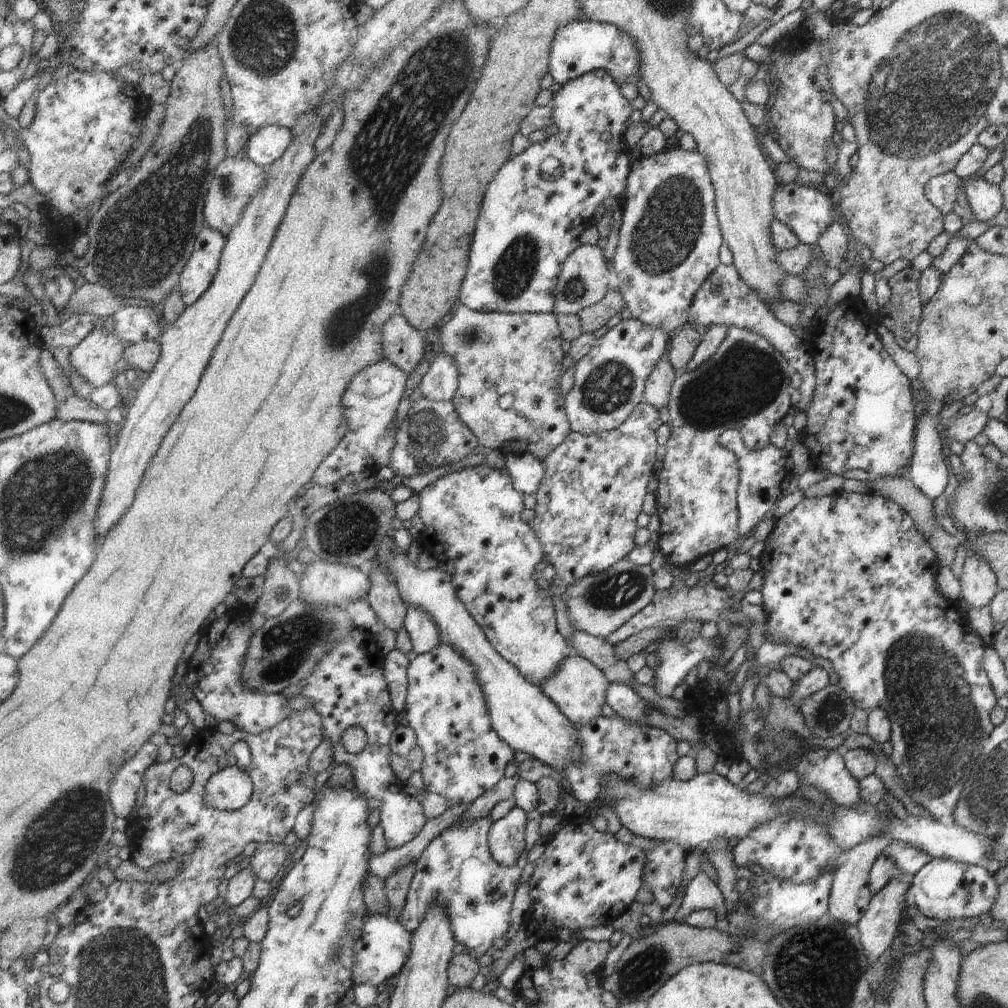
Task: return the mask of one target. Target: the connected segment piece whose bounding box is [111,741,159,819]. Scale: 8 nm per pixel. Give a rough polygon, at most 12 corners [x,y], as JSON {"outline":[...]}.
{"outline":[[149,741],[111,784],[116,816],[128,819],[158,747]]}

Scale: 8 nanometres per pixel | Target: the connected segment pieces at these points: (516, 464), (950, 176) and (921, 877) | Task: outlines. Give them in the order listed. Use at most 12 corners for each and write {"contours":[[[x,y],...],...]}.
{"contours":[[[532,453],[506,454],[514,487],[534,495],[545,466]],[[953,171],[930,178],[925,198],[942,214],[953,210],[961,182]],[[931,859],[908,897],[940,921],[991,910],[998,886],[985,866]]]}

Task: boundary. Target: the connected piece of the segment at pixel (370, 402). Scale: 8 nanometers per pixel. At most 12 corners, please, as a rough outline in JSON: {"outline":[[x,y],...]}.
{"outline":[[386,358],[343,396],[350,431],[314,485],[391,466],[407,373]]}

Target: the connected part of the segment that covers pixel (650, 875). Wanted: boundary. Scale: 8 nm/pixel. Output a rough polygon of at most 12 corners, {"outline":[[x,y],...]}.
{"outline":[[655,839],[646,852],[645,886],[666,910],[685,870],[675,840]]}

